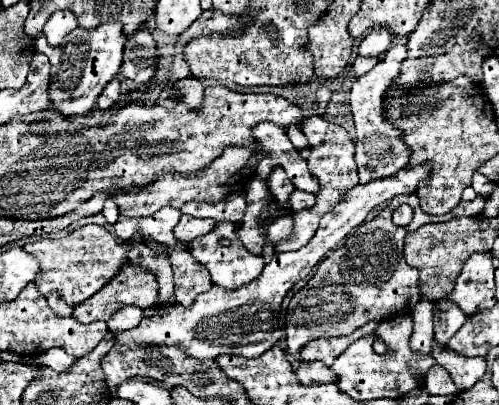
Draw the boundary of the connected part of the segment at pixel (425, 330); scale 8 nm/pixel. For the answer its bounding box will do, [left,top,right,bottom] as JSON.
[412,300,434,352]

